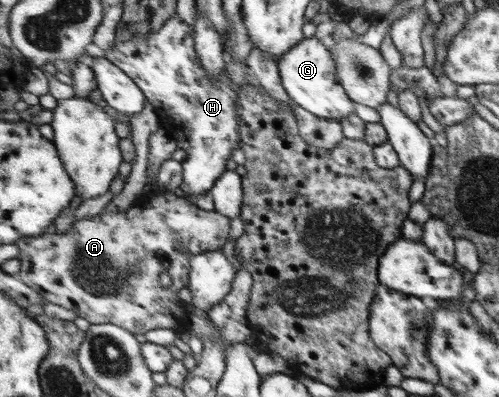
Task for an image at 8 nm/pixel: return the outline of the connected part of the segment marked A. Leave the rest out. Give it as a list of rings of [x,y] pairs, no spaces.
[[[166,191],[163,195],[158,195],[158,197],[154,196],[142,199],[128,211],[110,213],[103,210],[87,221],[82,220],[80,223],[74,223],[71,229],[65,231],[63,234],[45,233],[43,236],[25,237],[17,241],[16,245],[21,251],[21,256],[19,257],[21,261],[21,271],[18,273],[18,277],[22,279],[22,282],[25,282],[28,286],[42,294],[50,303],[70,309],[78,316],[87,319],[94,325],[104,323],[118,324],[118,327],[123,327],[133,334],[143,334],[158,328],[183,330],[186,329],[190,323],[190,319],[188,318],[190,308],[187,304],[180,301],[178,291],[182,288],[189,288],[191,283],[190,259],[204,252],[220,251],[220,249],[228,243],[231,237],[231,231],[231,219],[224,216],[222,213],[218,213],[218,211],[215,210],[204,211],[204,209],[192,205],[180,192],[174,193]]]

